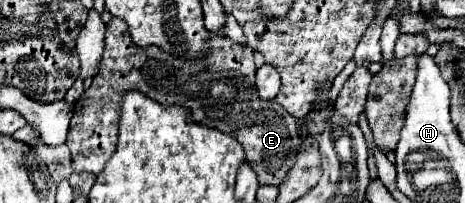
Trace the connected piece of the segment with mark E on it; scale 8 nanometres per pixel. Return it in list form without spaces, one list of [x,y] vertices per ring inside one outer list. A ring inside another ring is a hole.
[[[113,18],[107,26],[105,54],[99,74],[93,78],[91,88],[85,90],[73,106],[71,130],[67,136],[73,172],[91,172],[97,176],[103,170],[111,152],[115,152],[123,92],[139,90],[163,106],[183,106],[189,112],[191,122],[215,128],[239,140],[249,164],[259,176],[259,184],[279,186],[291,170],[291,164],[295,164],[295,152],[299,150],[299,120],[289,112],[283,112],[275,100],[259,100],[255,92],[255,64],[251,48],[215,34],[209,44],[211,52],[205,60],[177,60],[159,48],[135,46],[127,32],[127,24]],[[231,72],[235,72],[235,80],[231,80]]]

